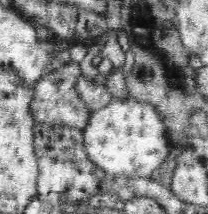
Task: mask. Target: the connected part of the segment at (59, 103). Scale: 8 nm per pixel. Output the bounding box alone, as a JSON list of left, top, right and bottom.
[30,62,90,131]

